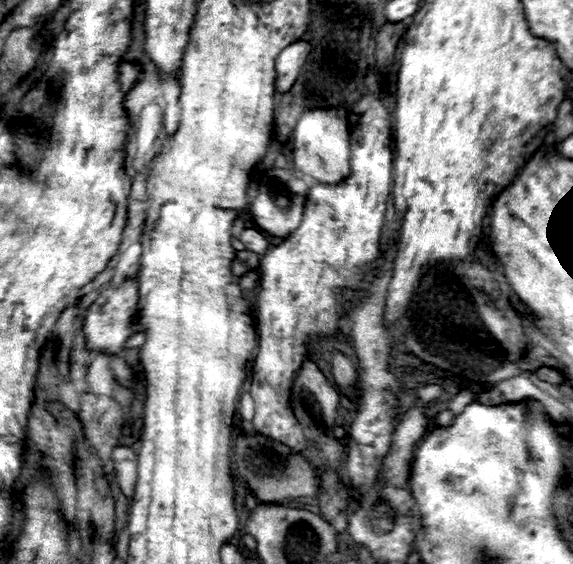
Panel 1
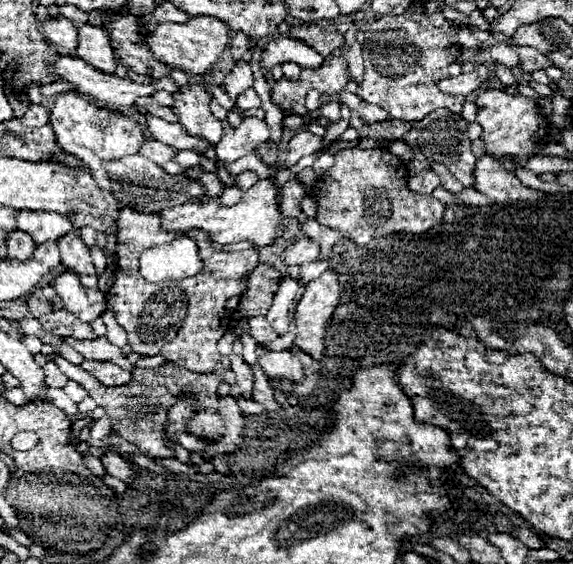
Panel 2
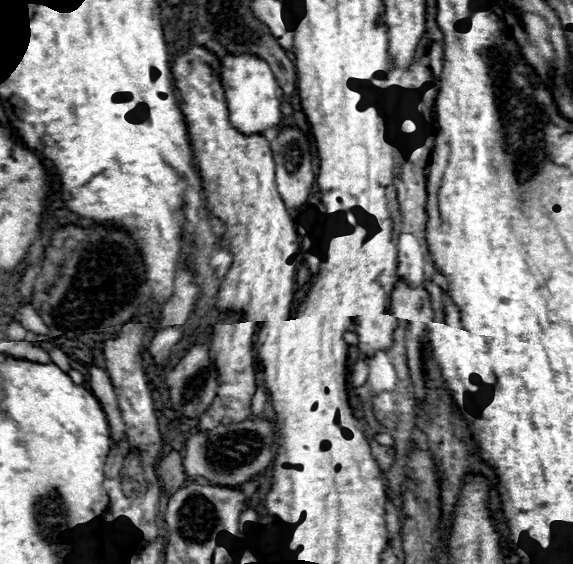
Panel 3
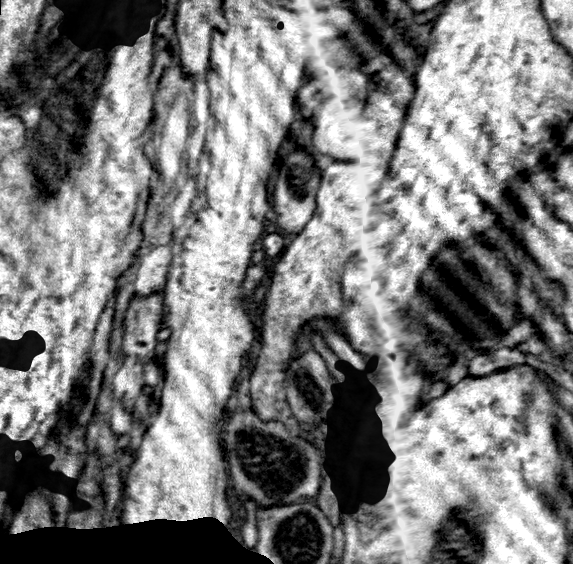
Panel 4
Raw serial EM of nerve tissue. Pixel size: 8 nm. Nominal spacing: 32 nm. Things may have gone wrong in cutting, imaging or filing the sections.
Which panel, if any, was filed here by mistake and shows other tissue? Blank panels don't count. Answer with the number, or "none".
2

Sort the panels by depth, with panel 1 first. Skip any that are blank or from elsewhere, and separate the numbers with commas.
1, 3, 4

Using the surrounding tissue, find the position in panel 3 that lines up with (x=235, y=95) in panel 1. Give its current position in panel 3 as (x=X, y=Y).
(x=335, y=67)

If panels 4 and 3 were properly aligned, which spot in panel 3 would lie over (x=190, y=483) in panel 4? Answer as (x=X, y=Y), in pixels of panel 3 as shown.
(x=315, y=475)

